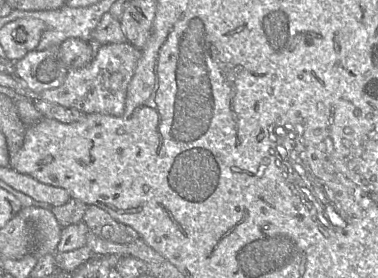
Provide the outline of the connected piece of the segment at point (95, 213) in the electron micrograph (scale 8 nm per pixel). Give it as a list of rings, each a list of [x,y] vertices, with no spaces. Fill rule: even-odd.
[[[95,205],[87,206],[82,220],[96,236],[114,243],[129,243],[140,237],[133,228],[113,219]]]

